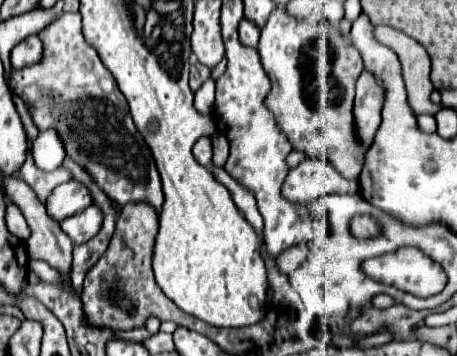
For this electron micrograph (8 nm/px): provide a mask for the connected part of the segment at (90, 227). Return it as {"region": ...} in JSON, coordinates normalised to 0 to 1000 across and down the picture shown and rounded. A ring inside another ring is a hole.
{"region":[[[199,573],[182,596],[142,612],[133,624],[133,640],[164,685],[186,685],[221,646],[221,629],[225,629],[225,596],[208,573]]]}

